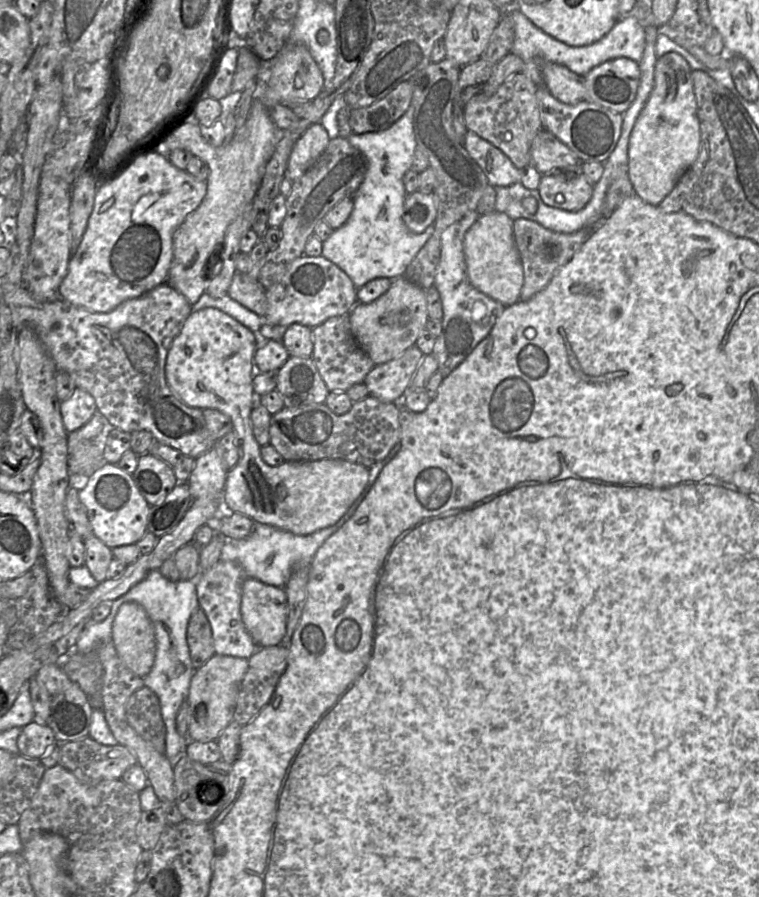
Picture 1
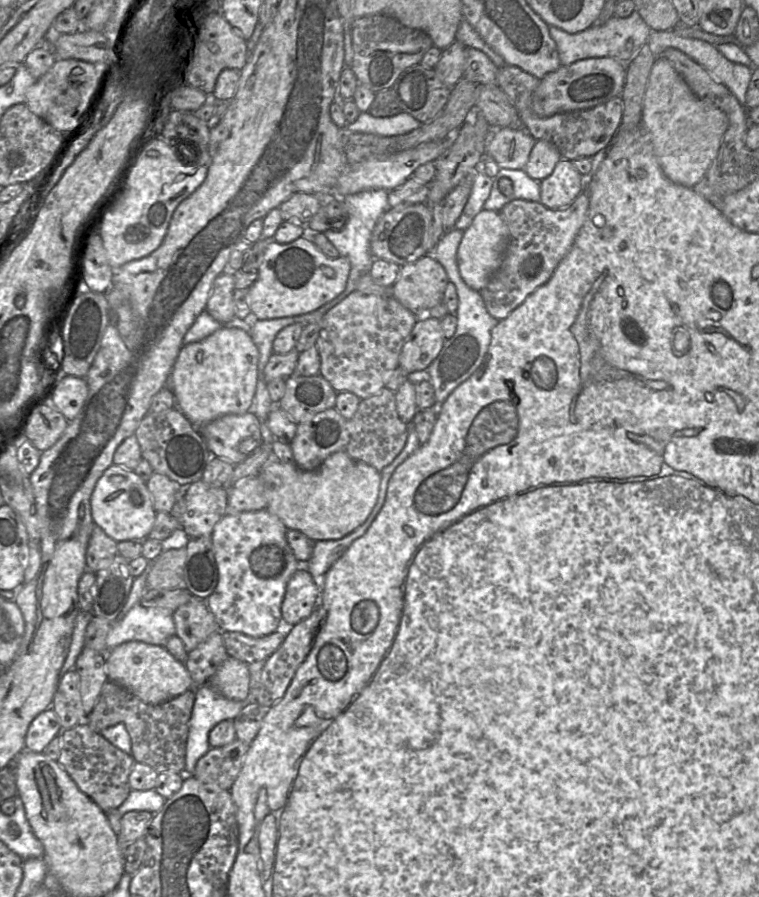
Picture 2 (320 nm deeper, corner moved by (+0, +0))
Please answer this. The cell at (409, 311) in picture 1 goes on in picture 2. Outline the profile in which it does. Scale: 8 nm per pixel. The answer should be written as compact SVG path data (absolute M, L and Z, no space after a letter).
M427 254L415 262L401 266L400 274L392 285L392 296L414 313L417 318L424 317L430 308L443 299L449 278L444 267L432 254Z

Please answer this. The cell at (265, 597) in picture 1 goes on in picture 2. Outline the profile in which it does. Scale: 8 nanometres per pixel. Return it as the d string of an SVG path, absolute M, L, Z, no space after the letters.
M305 568L297 570L289 579L281 605L284 627L306 619L319 606L320 590L313 576Z

